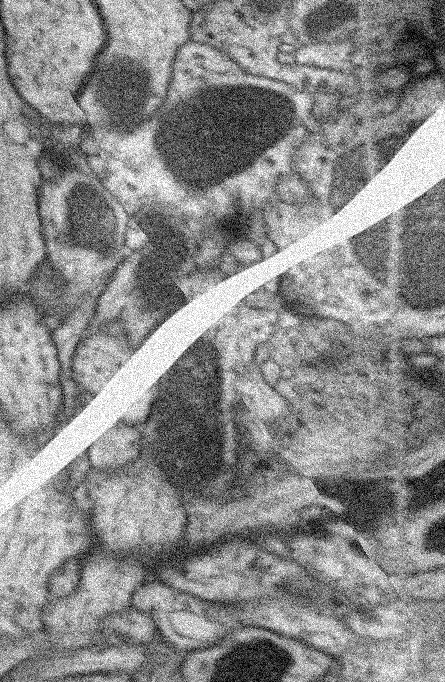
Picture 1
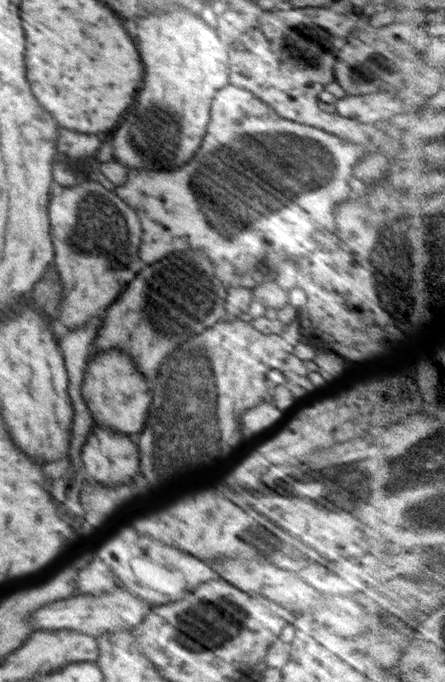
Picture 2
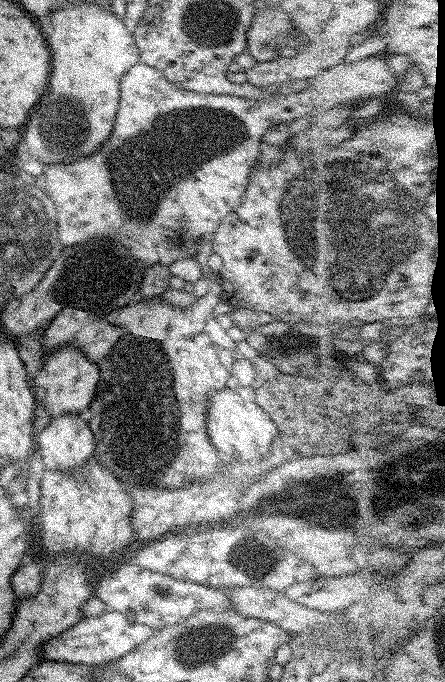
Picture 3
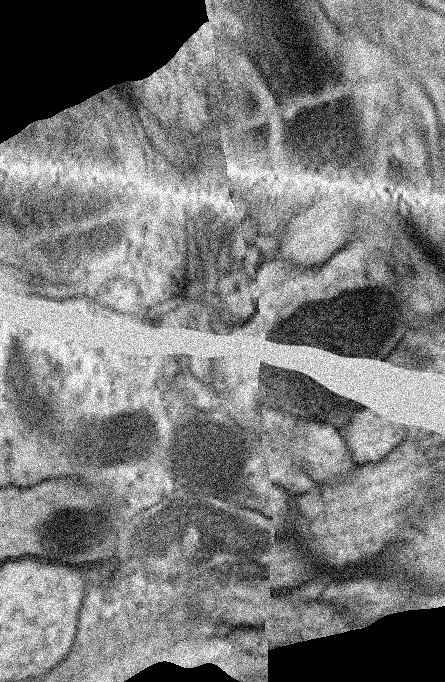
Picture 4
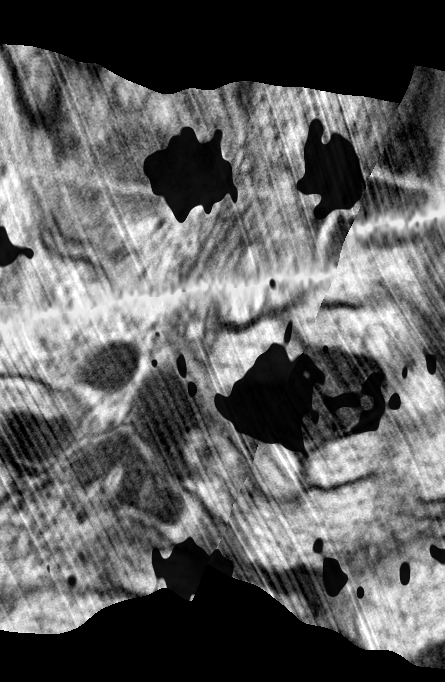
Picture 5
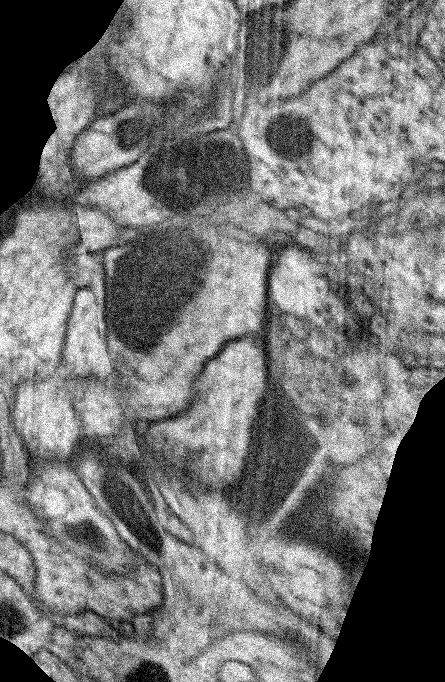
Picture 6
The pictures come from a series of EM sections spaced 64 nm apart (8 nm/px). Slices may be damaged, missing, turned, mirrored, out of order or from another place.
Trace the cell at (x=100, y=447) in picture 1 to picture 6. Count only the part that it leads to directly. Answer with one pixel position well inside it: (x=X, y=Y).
(x=87, y=352)

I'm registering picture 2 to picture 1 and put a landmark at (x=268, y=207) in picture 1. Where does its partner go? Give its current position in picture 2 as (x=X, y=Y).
(x=299, y=254)

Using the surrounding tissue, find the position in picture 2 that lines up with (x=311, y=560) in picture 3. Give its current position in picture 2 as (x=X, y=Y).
(x=321, y=545)

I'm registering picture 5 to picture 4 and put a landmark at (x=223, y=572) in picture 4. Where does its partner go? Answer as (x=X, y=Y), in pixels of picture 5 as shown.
(x=124, y=526)

